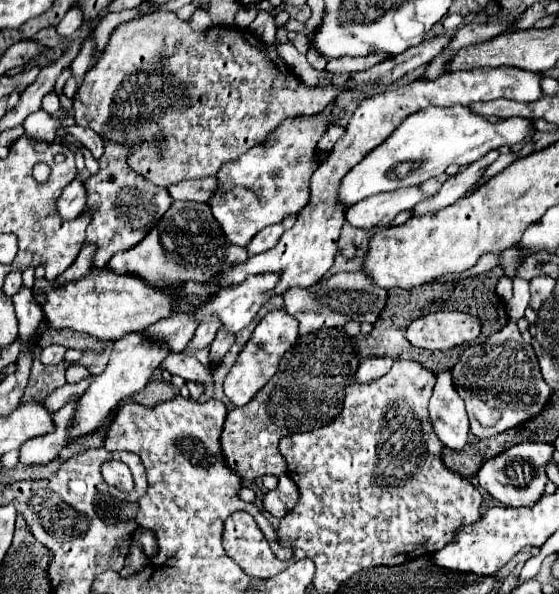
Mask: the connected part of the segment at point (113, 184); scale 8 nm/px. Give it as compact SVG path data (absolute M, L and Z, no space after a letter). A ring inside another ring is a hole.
M105 142L105 152L99 158L99 166L101 170L85 182L85 210L93 212L93 220L87 226L87 242L93 242L97 246L93 260L95 268L101 268L113 254L137 246L171 206L171 196L167 190L155 186L127 166L127 150L123 150L123 146Z

